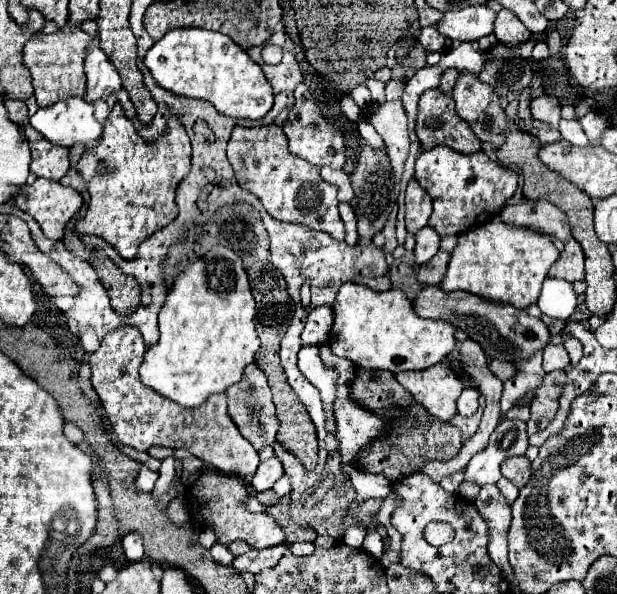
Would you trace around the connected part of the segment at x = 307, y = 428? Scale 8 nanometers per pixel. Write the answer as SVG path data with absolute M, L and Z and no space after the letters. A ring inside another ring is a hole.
M260 348L256 352L256 364L258 368L266 374L268 378L268 384L272 388L272 394L274 394L274 406L276 406L276 418L280 422L280 428L278 428L278 440L292 452L300 458L300 462L308 468L308 470L314 470L316 466L316 454L318 454L318 440L316 440L316 428L314 428L314 422L310 420L308 412L304 410L304 404L296 398L296 392L292 390L292 386L288 384L286 376L284 376L284 370L280 366L280 358L278 358L278 350L270 350L270 348Z

